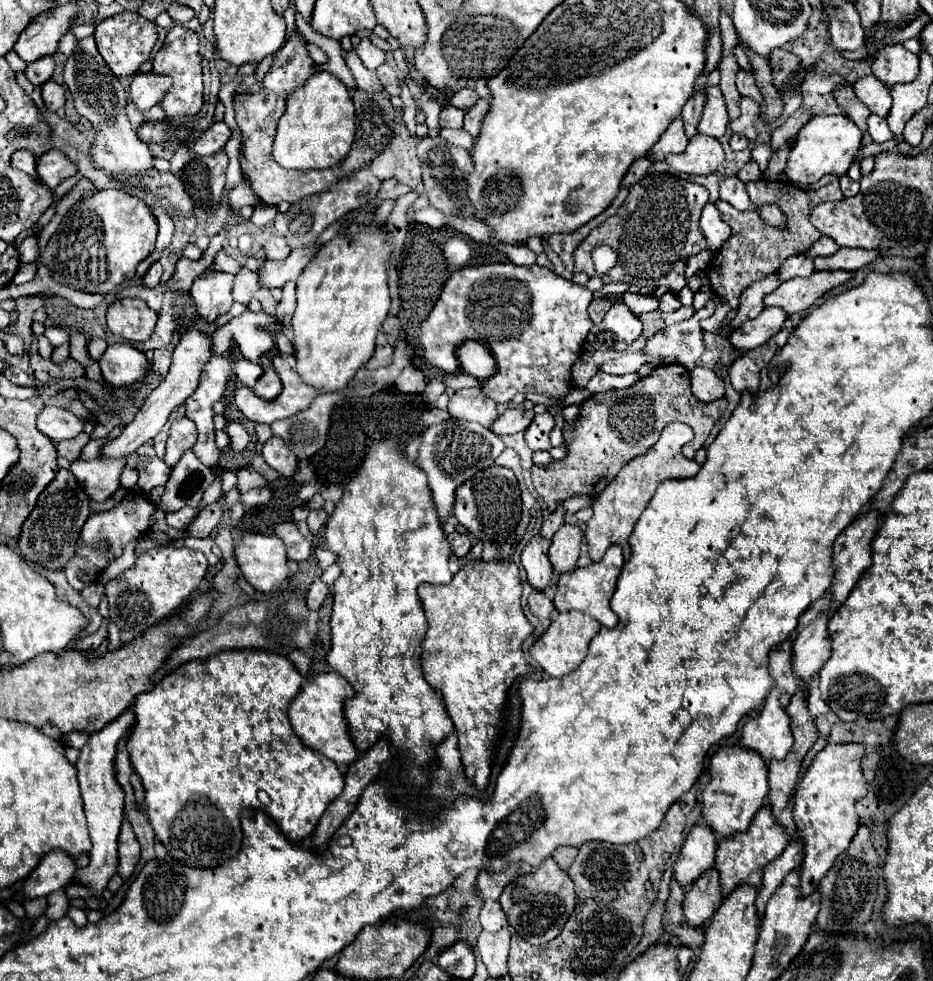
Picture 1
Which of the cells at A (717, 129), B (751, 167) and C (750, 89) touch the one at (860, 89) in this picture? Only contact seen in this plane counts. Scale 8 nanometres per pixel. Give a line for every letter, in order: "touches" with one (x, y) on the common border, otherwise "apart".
A: apart
B: apart
C: apart

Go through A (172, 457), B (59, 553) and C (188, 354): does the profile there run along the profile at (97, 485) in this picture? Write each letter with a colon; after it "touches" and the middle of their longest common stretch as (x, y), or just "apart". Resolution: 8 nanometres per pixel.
A: apart
B: touches (79, 483)
C: touches (113, 457)

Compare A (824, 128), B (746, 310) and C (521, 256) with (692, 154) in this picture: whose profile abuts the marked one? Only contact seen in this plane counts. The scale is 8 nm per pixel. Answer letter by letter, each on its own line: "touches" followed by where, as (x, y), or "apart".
A: apart
B: apart
C: apart

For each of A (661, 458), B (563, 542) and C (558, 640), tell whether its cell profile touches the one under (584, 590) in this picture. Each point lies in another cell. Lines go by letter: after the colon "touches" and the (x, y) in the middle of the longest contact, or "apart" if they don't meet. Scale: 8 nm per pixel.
A: touches (608, 548)
B: touches (567, 572)
C: touches (582, 612)

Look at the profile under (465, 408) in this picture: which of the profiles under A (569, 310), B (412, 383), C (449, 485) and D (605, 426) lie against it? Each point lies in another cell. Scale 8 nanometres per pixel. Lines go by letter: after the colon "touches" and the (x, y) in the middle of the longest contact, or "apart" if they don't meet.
A: touches (491, 399)
B: apart
C: touches (471, 421)
D: apart

